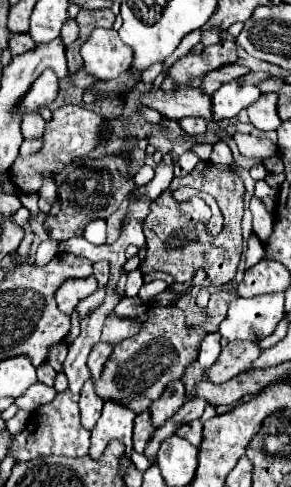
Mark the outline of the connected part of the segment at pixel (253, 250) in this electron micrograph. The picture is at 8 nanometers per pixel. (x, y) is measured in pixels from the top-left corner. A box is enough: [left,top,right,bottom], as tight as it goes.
[245,233,263,267]

